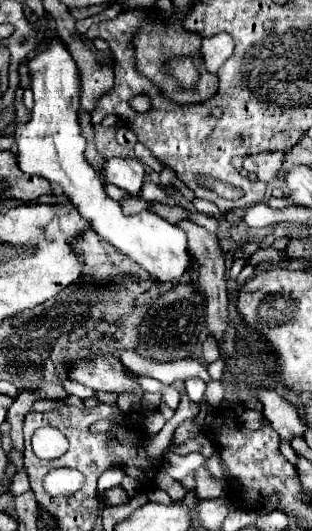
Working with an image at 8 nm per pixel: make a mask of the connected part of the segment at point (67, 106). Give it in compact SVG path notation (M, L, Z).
M52 40L48 50L34 56L28 62L28 66L34 74L32 78L34 108L30 120L22 126L16 142L18 168L22 168L24 174L36 174L50 182L58 182L70 196L70 202L78 208L78 212L92 222L94 232L100 238L104 238L122 254L130 256L156 280L178 282L194 262L188 252L186 232L166 222L154 212L140 212L134 216L126 216L120 204L106 196L100 176L84 160L86 140L82 138L78 126L80 78L76 62L72 60L70 52L60 44L60 40Z

